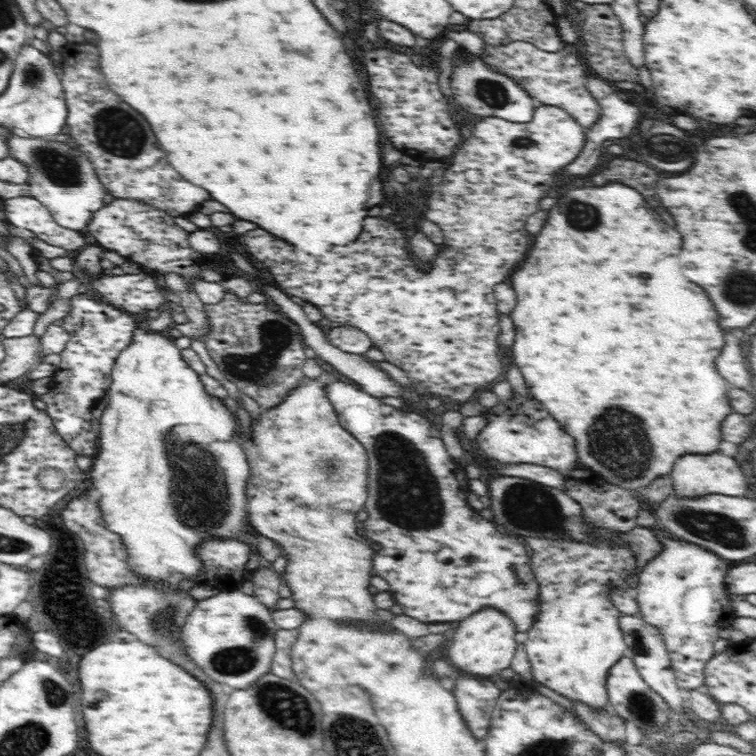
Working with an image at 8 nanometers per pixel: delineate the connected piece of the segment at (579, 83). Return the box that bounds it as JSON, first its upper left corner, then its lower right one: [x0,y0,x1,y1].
[471,41,601,129]

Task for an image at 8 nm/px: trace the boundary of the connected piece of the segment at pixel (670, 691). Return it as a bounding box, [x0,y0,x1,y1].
[618,614,682,711]

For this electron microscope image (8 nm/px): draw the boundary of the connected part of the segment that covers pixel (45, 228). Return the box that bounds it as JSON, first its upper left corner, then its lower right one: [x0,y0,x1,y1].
[4,197,86,253]

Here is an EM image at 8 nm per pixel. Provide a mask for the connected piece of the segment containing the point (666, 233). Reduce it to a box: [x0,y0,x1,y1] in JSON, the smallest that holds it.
[509,184,734,490]

